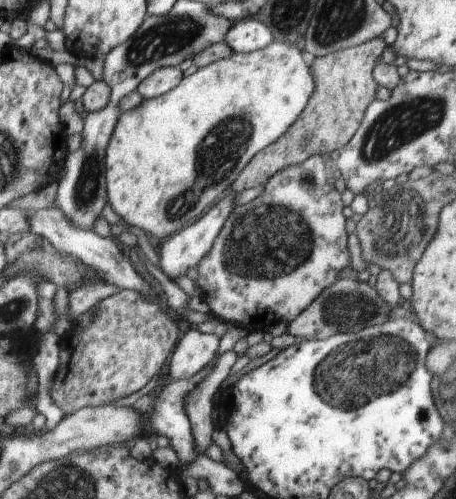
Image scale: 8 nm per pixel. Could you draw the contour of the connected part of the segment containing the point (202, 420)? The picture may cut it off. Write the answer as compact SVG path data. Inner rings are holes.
M233 350L225 351L217 357L215 367L209 375L189 393L185 403L185 413L189 417L193 431L193 445L197 453L205 454L211 445L211 433L216 426L211 418L211 410L215 406L213 401L223 380L229 375L238 355Z

